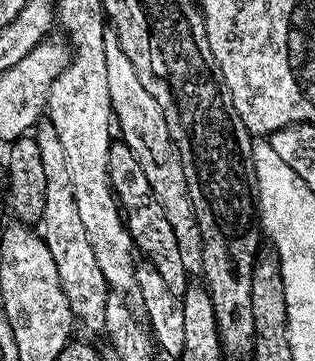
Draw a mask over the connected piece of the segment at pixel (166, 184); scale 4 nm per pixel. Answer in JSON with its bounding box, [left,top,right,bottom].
[104,33,204,276]

